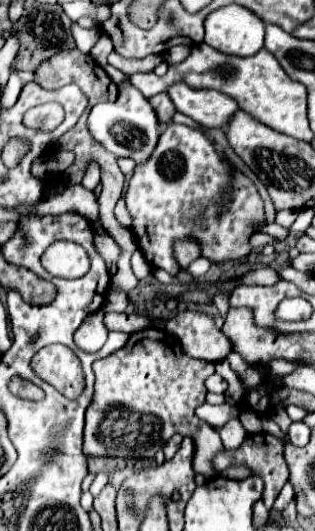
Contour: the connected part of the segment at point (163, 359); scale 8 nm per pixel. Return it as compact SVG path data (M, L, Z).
M145 328L129 336L127 344L119 348L117 352L99 358L93 362L95 372L95 394L93 400L85 412L85 436L83 436L83 454L87 458L153 458L157 450L165 446L165 442L173 434L191 436L197 442L197 454L201 454L201 468L195 468L197 474L203 474L205 478L225 476L235 480L243 480L251 475L246 466L231 466L221 474L213 470L211 460L223 450L221 442L217 438L217 430L209 426L207 422L199 420L195 416L195 408L205 402L205 378L215 372L215 364L199 358L191 358L183 352L177 338L167 334L159 328Z

